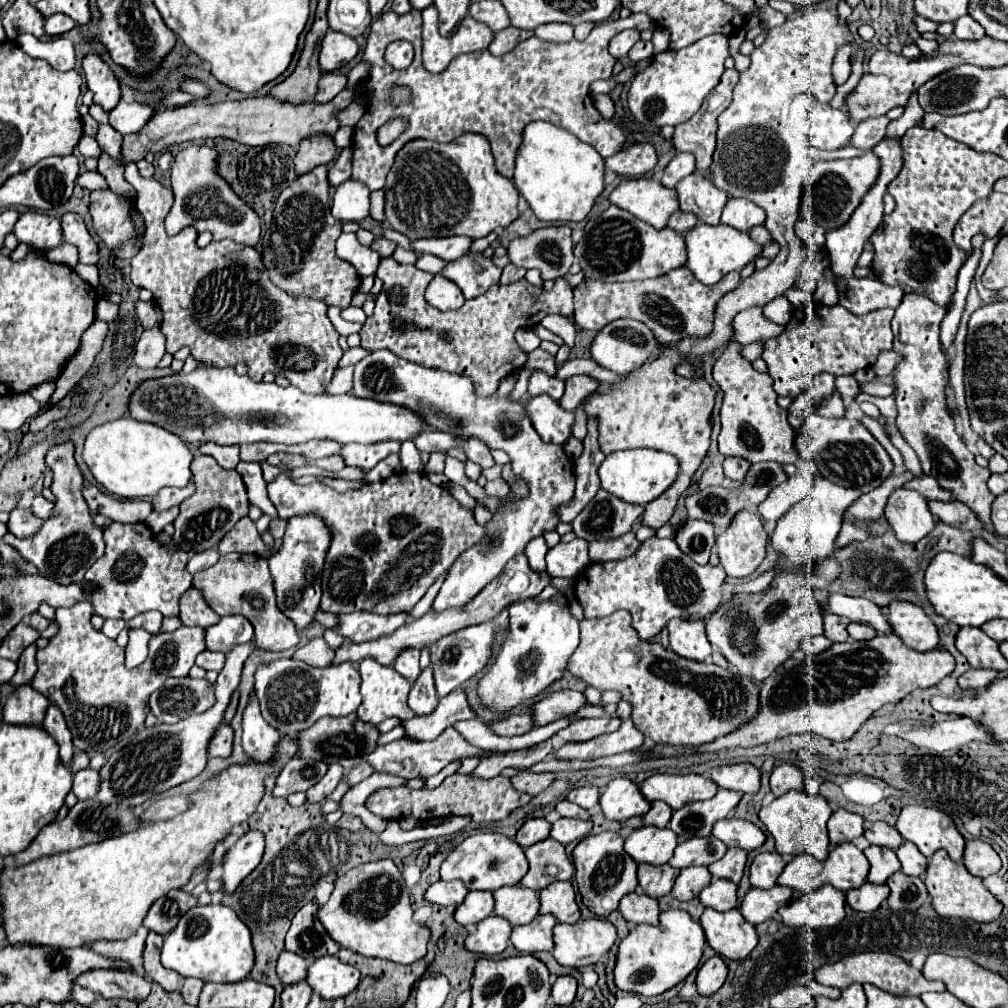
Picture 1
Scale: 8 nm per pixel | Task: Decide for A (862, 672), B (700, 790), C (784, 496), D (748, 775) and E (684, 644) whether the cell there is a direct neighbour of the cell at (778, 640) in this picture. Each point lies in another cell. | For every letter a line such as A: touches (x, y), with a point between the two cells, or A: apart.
A: touches (776, 669)
B: apart
C: touches (797, 502)
D: apart
E: touches (707, 636)

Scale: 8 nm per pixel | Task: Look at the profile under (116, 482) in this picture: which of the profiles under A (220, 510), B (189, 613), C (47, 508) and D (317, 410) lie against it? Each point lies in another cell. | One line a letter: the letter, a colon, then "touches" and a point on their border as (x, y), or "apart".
A: touches (192, 469)
B: apart
C: apart
D: touches (161, 427)

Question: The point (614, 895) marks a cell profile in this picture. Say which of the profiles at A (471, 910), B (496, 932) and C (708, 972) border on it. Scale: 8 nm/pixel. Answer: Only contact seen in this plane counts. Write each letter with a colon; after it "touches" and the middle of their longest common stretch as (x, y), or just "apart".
A: apart
B: apart
C: apart

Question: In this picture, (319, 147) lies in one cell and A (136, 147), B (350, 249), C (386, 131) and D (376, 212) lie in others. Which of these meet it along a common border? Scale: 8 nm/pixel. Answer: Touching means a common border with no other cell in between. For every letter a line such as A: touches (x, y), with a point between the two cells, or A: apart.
A: touches (313, 134)
B: apart
C: apart
D: apart

